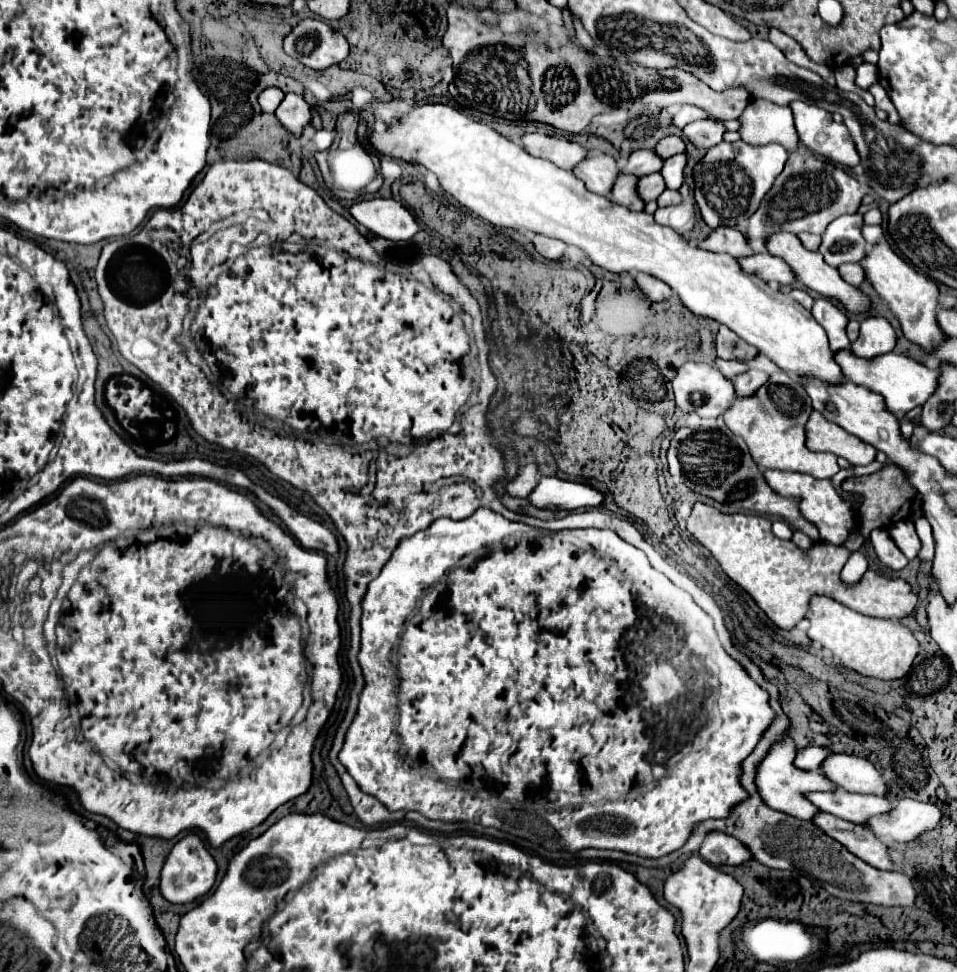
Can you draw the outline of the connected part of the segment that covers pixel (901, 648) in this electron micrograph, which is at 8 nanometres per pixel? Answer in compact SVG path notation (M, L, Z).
M815 595L811 597L811 627L807 631L811 641L819 641L825 649L833 653L845 667L877 679L901 679L909 673L913 659L919 651L919 643L913 633L891 621L891 619L877 619L865 617L829 597Z

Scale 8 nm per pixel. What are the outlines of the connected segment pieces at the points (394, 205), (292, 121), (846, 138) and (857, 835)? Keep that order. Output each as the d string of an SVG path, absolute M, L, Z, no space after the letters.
M395 199L361 201L351 205L349 213L371 233L389 241L407 241L419 231L415 217Z
M285 93L285 97L283 97L281 105L277 107L275 115L283 123L283 127L287 127L295 135L301 135L303 127L311 119L309 105L305 103L305 99L301 95L295 95L295 93Z
M793 101L789 103L789 107L793 111L801 143L807 149L843 167L853 167L859 163L847 127L835 123L829 111L817 105L809 105L805 101Z
M819 811L813 817L813 823L823 833L827 833L829 837L833 837L839 843L843 843L843 847L849 849L853 855L857 855L859 859L867 861L869 865L873 865L877 869L893 869L893 863L891 863L889 853L887 853L887 845L883 845L863 825L855 825L851 821L839 819L839 817L823 813L823 811Z

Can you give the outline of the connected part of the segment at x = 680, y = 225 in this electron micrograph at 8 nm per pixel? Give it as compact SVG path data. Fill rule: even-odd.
M683 201L673 207L663 207L655 211L655 221L661 225L669 225L673 231L679 235L687 235L693 229L693 219L695 219L695 209L691 201Z

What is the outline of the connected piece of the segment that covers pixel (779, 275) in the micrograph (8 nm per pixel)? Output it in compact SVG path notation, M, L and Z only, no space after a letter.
M769 253L743 257L743 259L737 259L737 263L747 273L753 273L753 275L757 275L759 279L763 279L767 283L777 281L781 285L787 285L787 283L795 281L795 275L793 275L793 271L789 271L789 265L783 259L777 259L777 257L769 255Z

